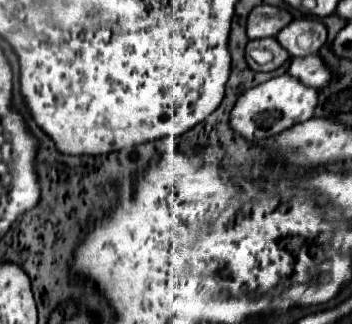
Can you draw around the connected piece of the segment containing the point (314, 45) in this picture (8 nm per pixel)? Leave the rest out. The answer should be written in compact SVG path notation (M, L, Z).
M297 18L287 24L279 34L275 34L275 40L279 40L279 44L291 56L309 56L325 44L327 30L325 24L321 24L319 20Z

